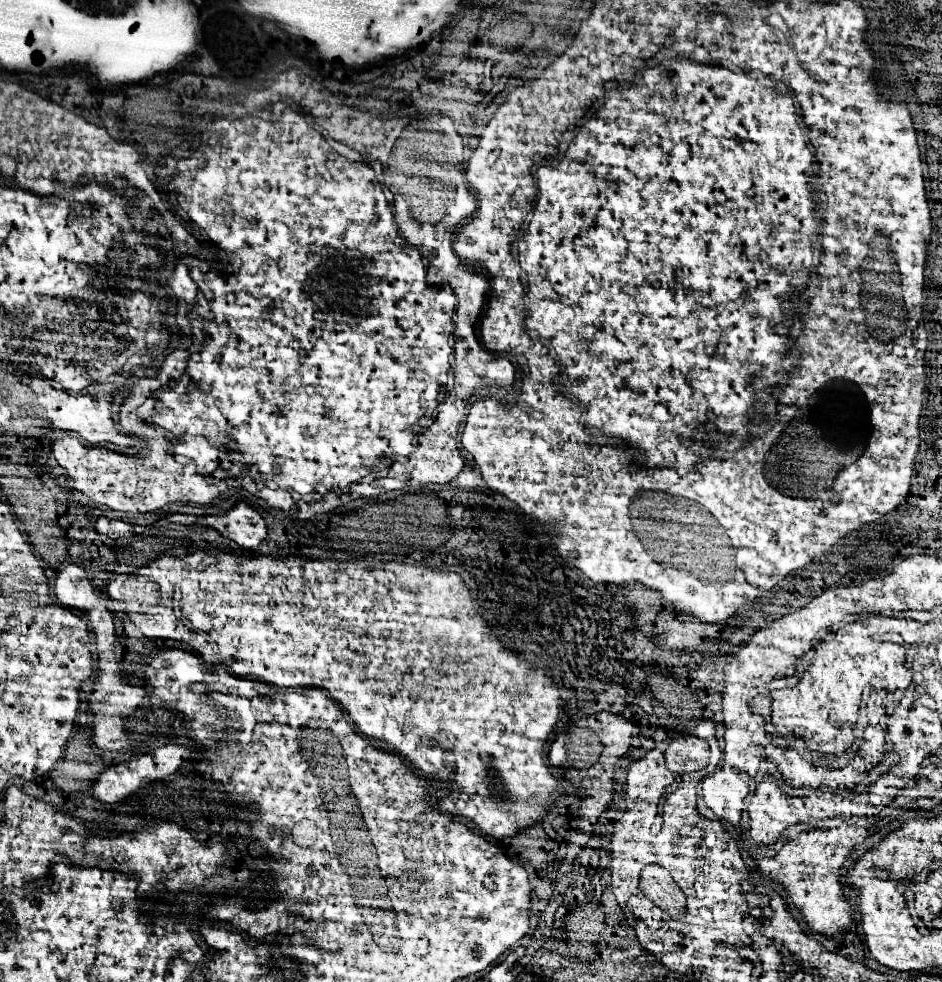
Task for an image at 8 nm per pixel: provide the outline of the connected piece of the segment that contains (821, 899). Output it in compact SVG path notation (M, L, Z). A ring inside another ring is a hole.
M827 828L827 830L809 830L801 832L797 838L783 844L775 856L761 856L759 870L769 874L773 880L783 882L789 890L789 898L801 910L803 918L809 922L813 932L821 932L825 936L843 934L851 926L851 904L843 896L843 888L839 882L839 870L850 850L860 843L869 828Z

